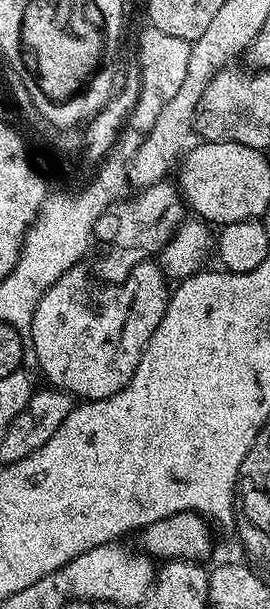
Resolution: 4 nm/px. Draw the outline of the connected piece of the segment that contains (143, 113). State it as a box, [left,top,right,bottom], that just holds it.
[128,26,192,134]

